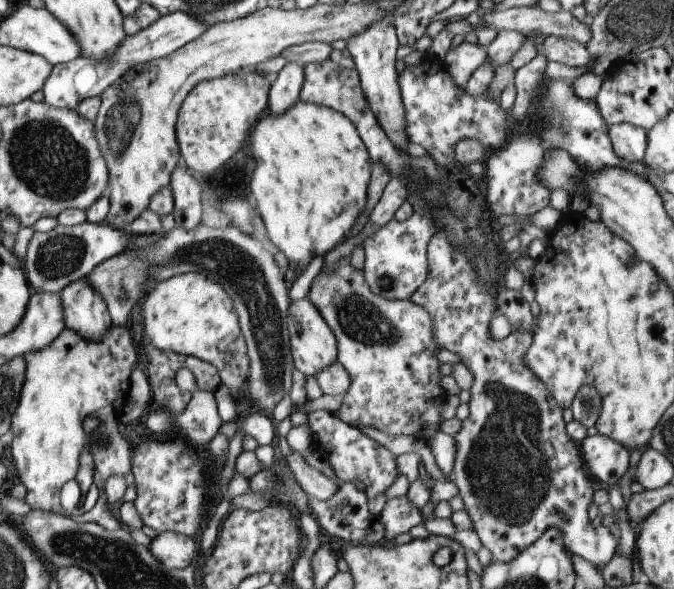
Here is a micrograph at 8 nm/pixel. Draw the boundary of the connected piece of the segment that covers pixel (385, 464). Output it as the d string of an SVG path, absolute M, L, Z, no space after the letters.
M318 409L308 415L307 424L312 432L312 438L315 437L320 442L320 448L324 452L324 456L320 458L324 458L330 464L330 468L334 470L342 483L362 482L368 501L378 498L380 494L385 494L396 478L401 475L397 468L396 454L380 446L376 440L368 438L355 426L340 420L333 409Z

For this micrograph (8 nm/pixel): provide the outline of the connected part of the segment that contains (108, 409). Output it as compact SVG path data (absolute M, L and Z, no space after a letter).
M110 324L99 340L92 340L64 328L52 344L24 356L26 374L18 394L18 410L12 416L14 437L10 450L18 478L27 490L25 501L32 509L63 513L60 490L75 478L84 448L96 442L97 434L86 434L82 422L90 414L98 414L100 426L110 422L108 454L94 454L93 482L98 487L99 498L92 510L69 517L76 523L100 524L110 532L122 526L118 518L110 514L104 484L111 476L126 476L132 468L130 444L124 442L118 432L118 426L122 429L120 418L123 405L129 399L131 374L137 362L129 329L129 324L124 328Z

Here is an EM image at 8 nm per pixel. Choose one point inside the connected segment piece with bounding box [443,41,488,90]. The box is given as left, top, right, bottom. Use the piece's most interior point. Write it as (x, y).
(461, 61)

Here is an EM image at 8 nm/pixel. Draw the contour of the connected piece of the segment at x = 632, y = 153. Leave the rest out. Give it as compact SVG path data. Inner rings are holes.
M618 123L609 128L612 148L616 156L628 162L643 160L647 149L647 131L630 123Z

